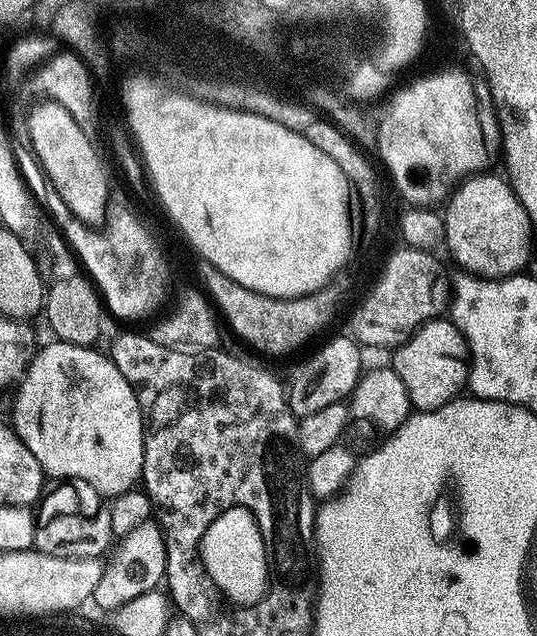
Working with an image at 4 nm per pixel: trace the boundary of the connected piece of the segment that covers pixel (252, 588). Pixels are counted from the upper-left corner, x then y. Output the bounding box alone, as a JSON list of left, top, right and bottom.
[201,507,271,607]

